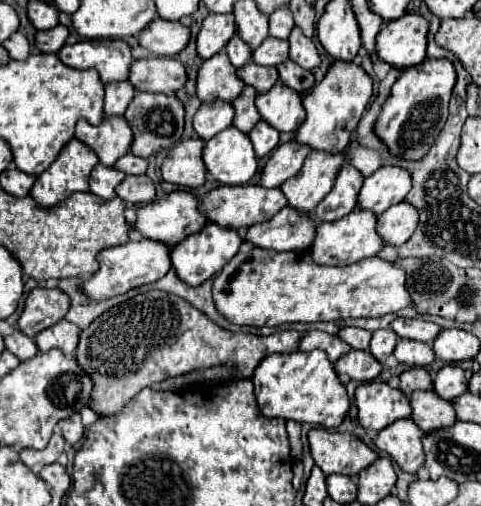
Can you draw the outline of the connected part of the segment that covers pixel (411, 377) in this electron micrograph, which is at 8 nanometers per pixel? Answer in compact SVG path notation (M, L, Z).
M408 368L400 374L399 379L399 389L406 392L406 396L416 390L432 390L432 378L424 368Z

